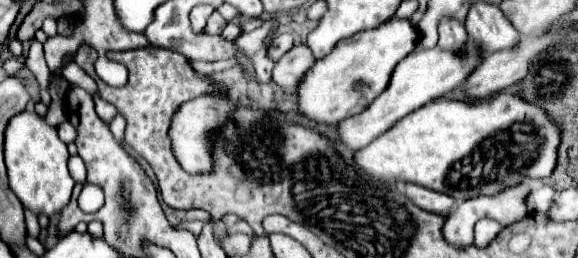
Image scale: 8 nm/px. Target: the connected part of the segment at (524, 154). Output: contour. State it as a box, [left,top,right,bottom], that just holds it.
[354,92,562,202]

